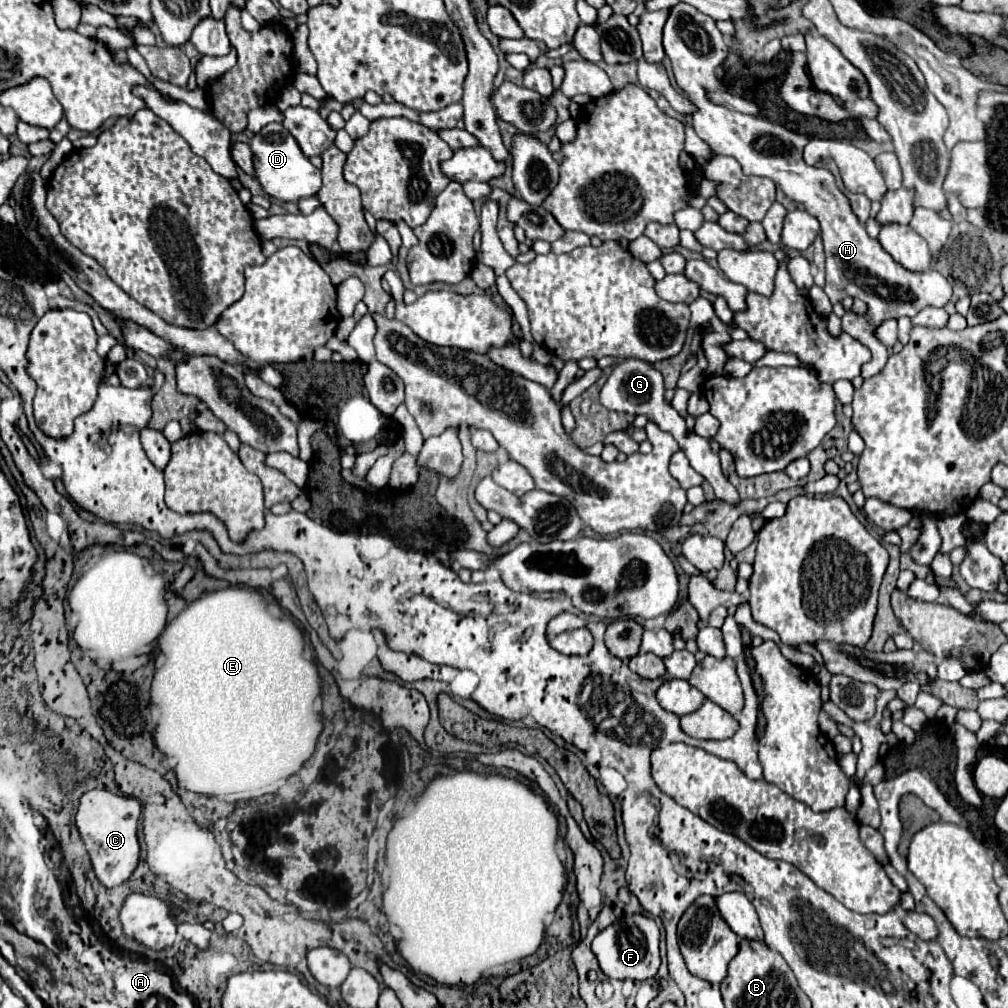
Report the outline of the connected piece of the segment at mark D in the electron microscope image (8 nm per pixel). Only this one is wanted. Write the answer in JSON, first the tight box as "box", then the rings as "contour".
{"box":[251,123,321,201],"contour":[[[269,123],[265,125],[253,139],[251,139],[251,151],[253,151],[253,165],[255,165],[255,177],[265,189],[267,195],[279,199],[279,201],[293,201],[311,197],[321,189],[321,173],[317,167],[311,165],[309,159],[301,153],[297,141],[293,135],[281,125],[281,123]]]}

